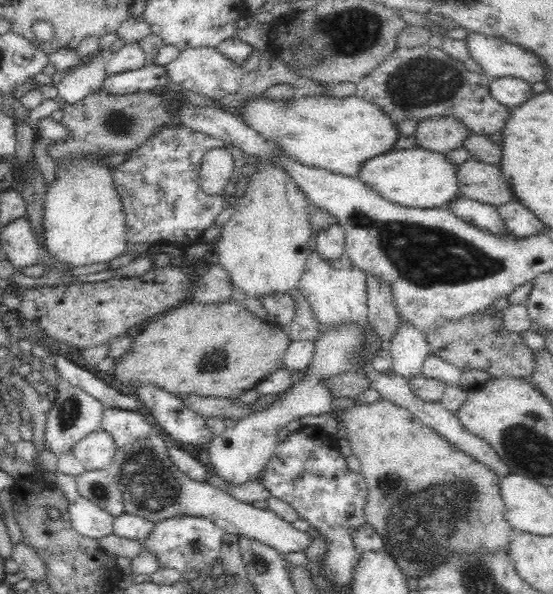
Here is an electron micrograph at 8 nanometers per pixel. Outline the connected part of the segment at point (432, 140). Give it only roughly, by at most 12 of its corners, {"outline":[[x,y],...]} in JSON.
{"outline":[[450,116],[422,119],[414,147],[446,153],[470,131]]}

